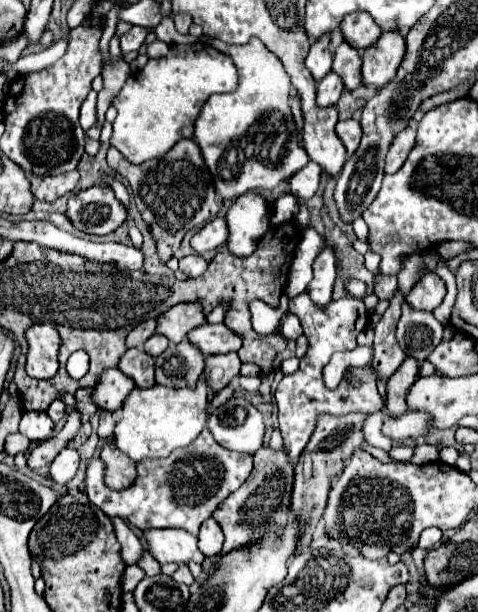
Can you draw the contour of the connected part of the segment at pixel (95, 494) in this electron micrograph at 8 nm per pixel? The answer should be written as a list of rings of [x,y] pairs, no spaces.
[[[206,428],[190,446],[186,446],[182,450],[174,450],[174,454],[170,454],[170,458],[144,458],[142,462],[138,462],[136,470],[138,470],[138,476],[130,488],[110,490],[102,482],[102,460],[92,458],[86,468],[86,488],[84,488],[88,500],[94,506],[98,506],[108,518],[128,520],[130,524],[138,526],[140,530],[146,530],[146,528],[184,528],[190,534],[198,536],[200,524],[214,514],[214,510],[218,508],[218,502],[226,500],[234,490],[238,490],[238,486],[242,486],[246,482],[246,478],[252,472],[252,456],[240,454],[240,452],[230,452],[230,450],[222,448],[212,438],[210,430]]]

